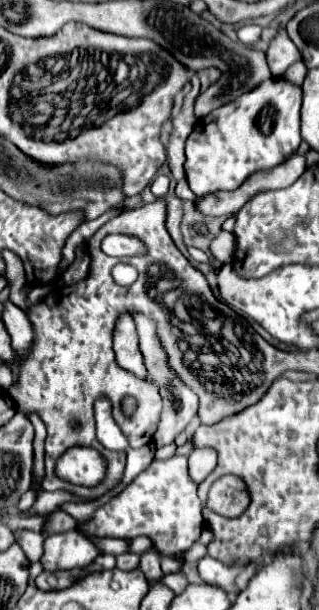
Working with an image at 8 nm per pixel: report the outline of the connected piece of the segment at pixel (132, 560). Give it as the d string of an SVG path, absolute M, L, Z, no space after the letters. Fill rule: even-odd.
M137 554L117 556L117 568L119 570L135 570L137 566L139 566L139 556Z

